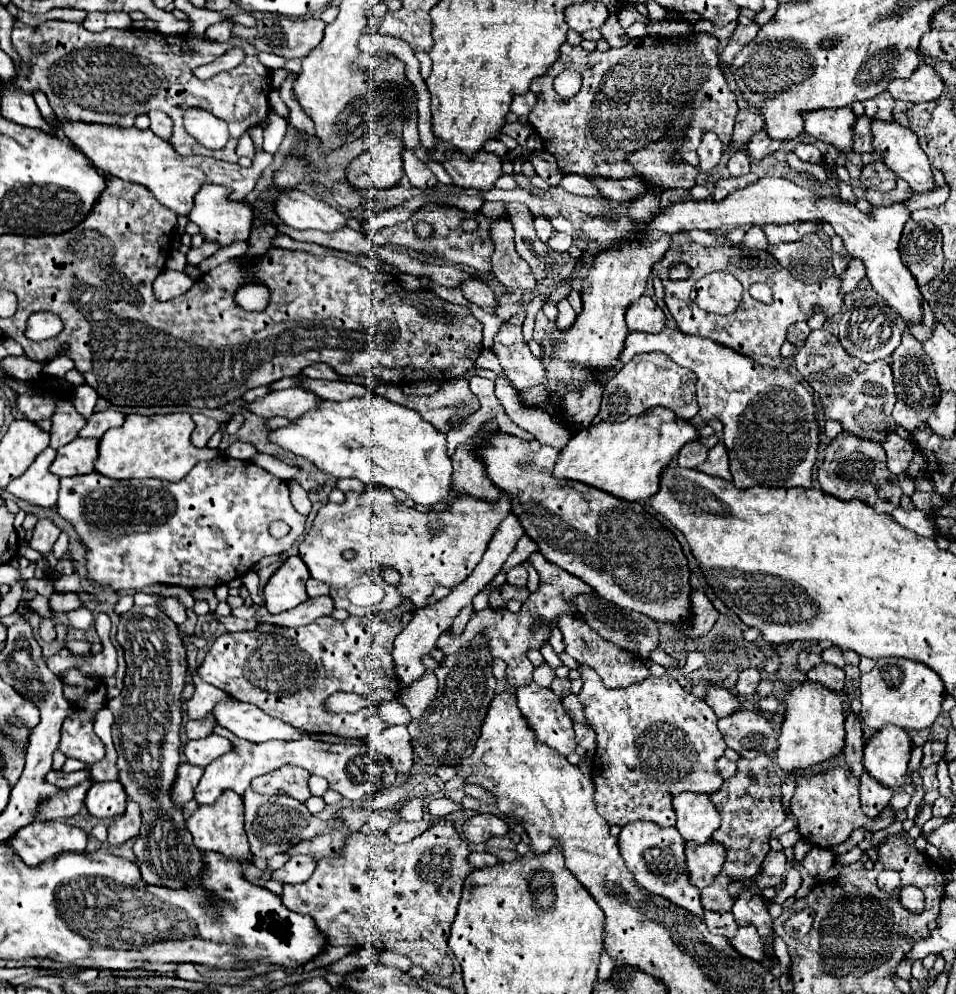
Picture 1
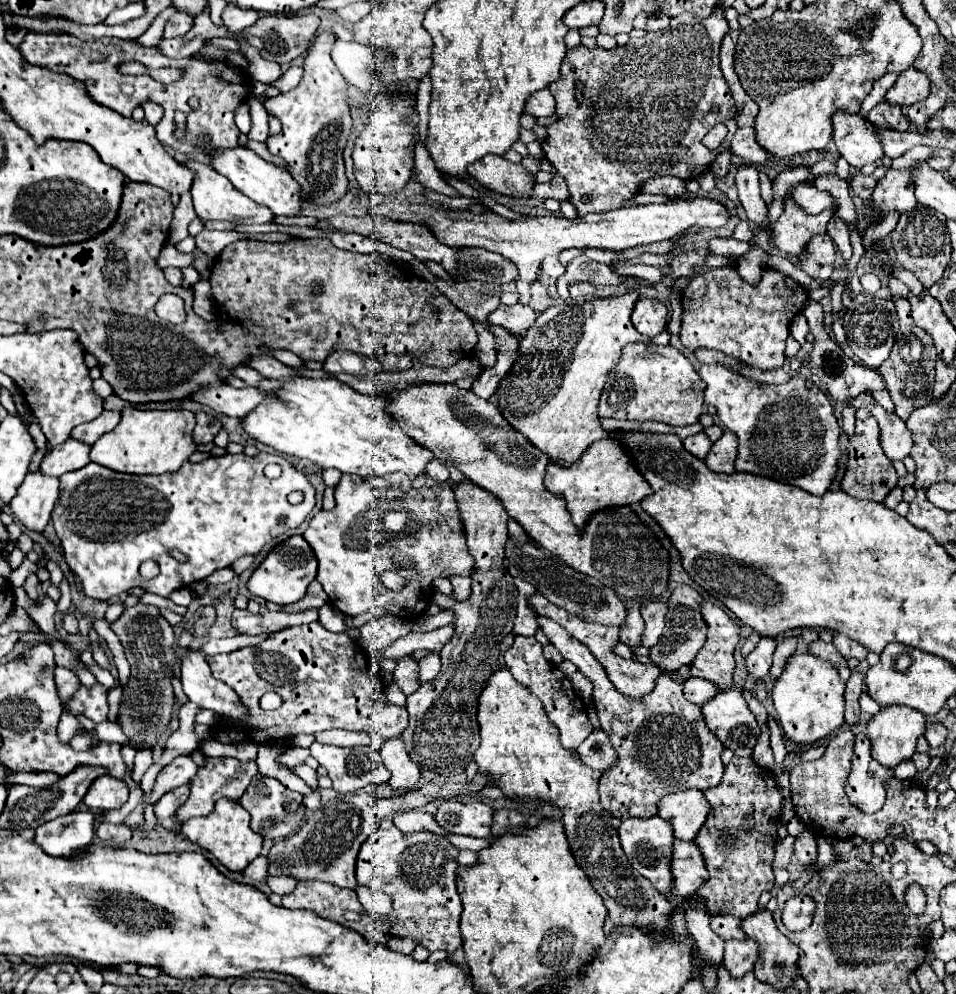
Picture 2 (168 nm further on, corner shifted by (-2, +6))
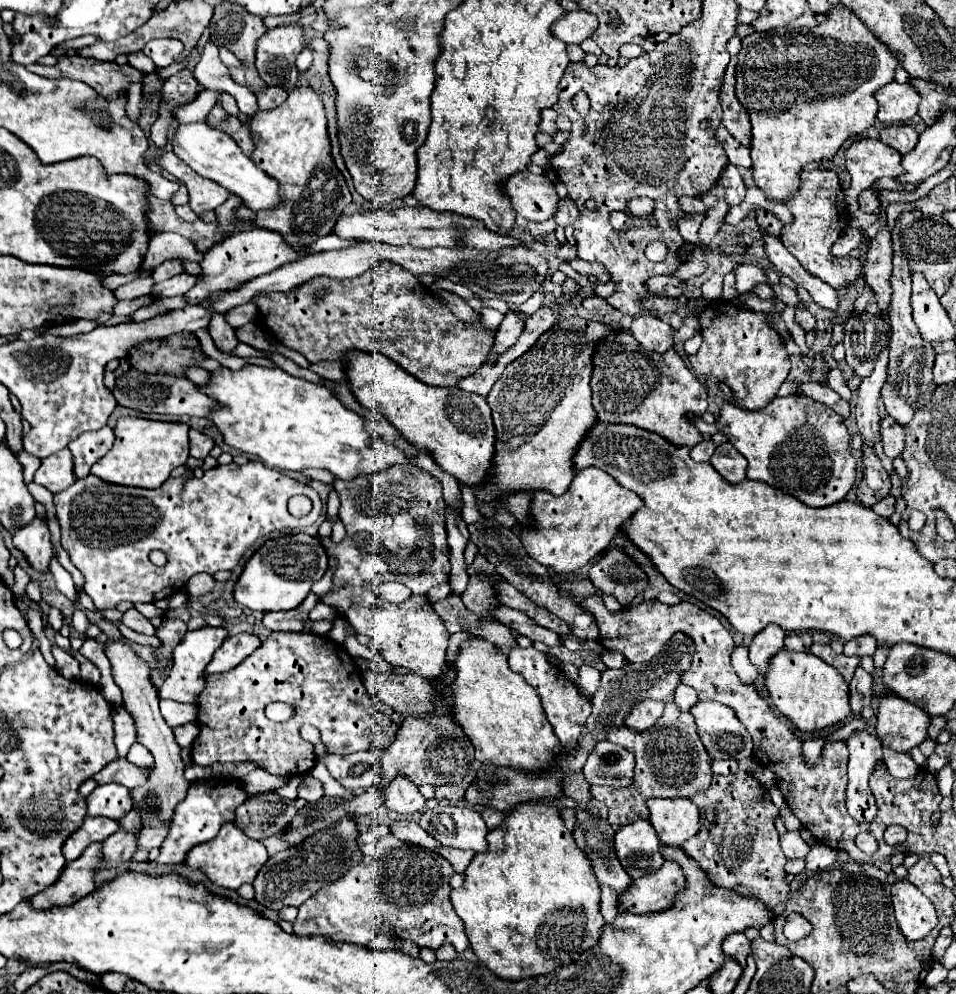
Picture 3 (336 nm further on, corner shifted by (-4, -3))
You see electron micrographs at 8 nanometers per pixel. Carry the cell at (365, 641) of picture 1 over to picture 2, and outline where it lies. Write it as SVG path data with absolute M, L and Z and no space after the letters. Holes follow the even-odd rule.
M318 620L310 622L306 626L292 626L280 632L270 634L262 644L240 648L228 654L216 654L206 658L212 670L212 676L226 682L250 708L250 720L246 722L224 722L226 730L220 730L220 726L214 726L214 740L224 742L228 740L230 730L242 730L246 732L246 738L258 744L264 742L280 742L288 736L296 734L316 734L320 730L364 730L364 732L376 732L382 738L392 738L402 734L406 730L409 714L405 707L396 706L386 700L384 684L380 676L370 674L370 656L360 646L358 640L354 640L348 632L328 632ZM276 692L282 698L282 706L278 710L262 710L258 706L262 694Z

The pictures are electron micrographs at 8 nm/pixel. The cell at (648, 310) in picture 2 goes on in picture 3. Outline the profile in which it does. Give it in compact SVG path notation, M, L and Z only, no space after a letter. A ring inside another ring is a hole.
M640 315L634 319L630 331L644 349L666 353L670 347L674 347L674 329L654 315Z

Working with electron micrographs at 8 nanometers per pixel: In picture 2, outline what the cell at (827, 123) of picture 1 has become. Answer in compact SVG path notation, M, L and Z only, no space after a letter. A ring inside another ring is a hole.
M834 114L834 138L840 156L854 168L862 168L868 162L878 162L884 156L882 144L874 130L860 114Z

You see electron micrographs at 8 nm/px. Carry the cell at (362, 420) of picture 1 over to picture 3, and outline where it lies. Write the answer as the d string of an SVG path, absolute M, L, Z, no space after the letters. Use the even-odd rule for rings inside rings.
M246 365L240 371L230 371L228 367L220 367L212 371L208 383L198 385L198 389L220 405L214 407L212 413L208 413L208 419L222 433L224 443L246 455L260 457L266 467L280 471L300 471L306 467L314 467L314 469L330 471L338 479L354 479L360 473L382 471L392 465L410 467L408 457L400 449L370 437L364 419L354 411L346 409L332 393L328 393L326 387L292 377L278 367Z

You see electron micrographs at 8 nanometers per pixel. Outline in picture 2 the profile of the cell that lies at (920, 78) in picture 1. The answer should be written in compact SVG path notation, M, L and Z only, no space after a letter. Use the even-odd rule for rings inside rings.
M910 66L906 72L898 76L894 86L886 92L886 102L912 106L914 102L926 100L928 94L930 94L930 78L924 72L918 72L918 68Z

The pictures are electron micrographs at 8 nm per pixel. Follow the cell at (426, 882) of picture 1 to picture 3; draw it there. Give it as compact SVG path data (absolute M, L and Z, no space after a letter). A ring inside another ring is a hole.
M392 833L374 843L362 843L360 851L362 859L344 877L332 881L332 885L324 885L300 905L294 923L296 935L322 935L332 941L366 945L370 935L384 933L434 951L444 943L450 943L458 953L468 949L470 943L464 933L464 923L450 903L452 889L448 881L454 869L444 857L400 841Z

